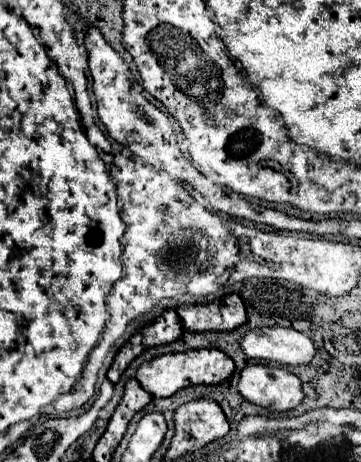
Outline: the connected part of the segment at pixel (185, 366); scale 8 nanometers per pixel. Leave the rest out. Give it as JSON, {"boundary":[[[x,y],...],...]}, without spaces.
{"boundary":[[[198,348],[188,352],[176,352],[176,354],[162,354],[152,358],[150,362],[144,362],[136,370],[136,380],[156,398],[168,398],[176,394],[186,384],[218,384],[232,376],[234,362],[230,356],[226,356],[222,350],[216,348]]]}

